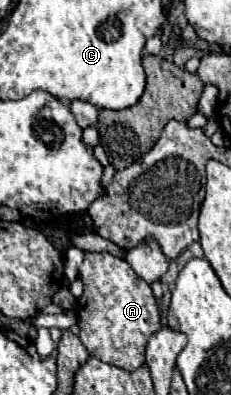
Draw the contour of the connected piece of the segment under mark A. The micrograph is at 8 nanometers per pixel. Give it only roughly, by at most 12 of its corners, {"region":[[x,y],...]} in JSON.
{"region":[[86,252],[78,336],[118,368],[144,364],[162,326],[150,284]]}

